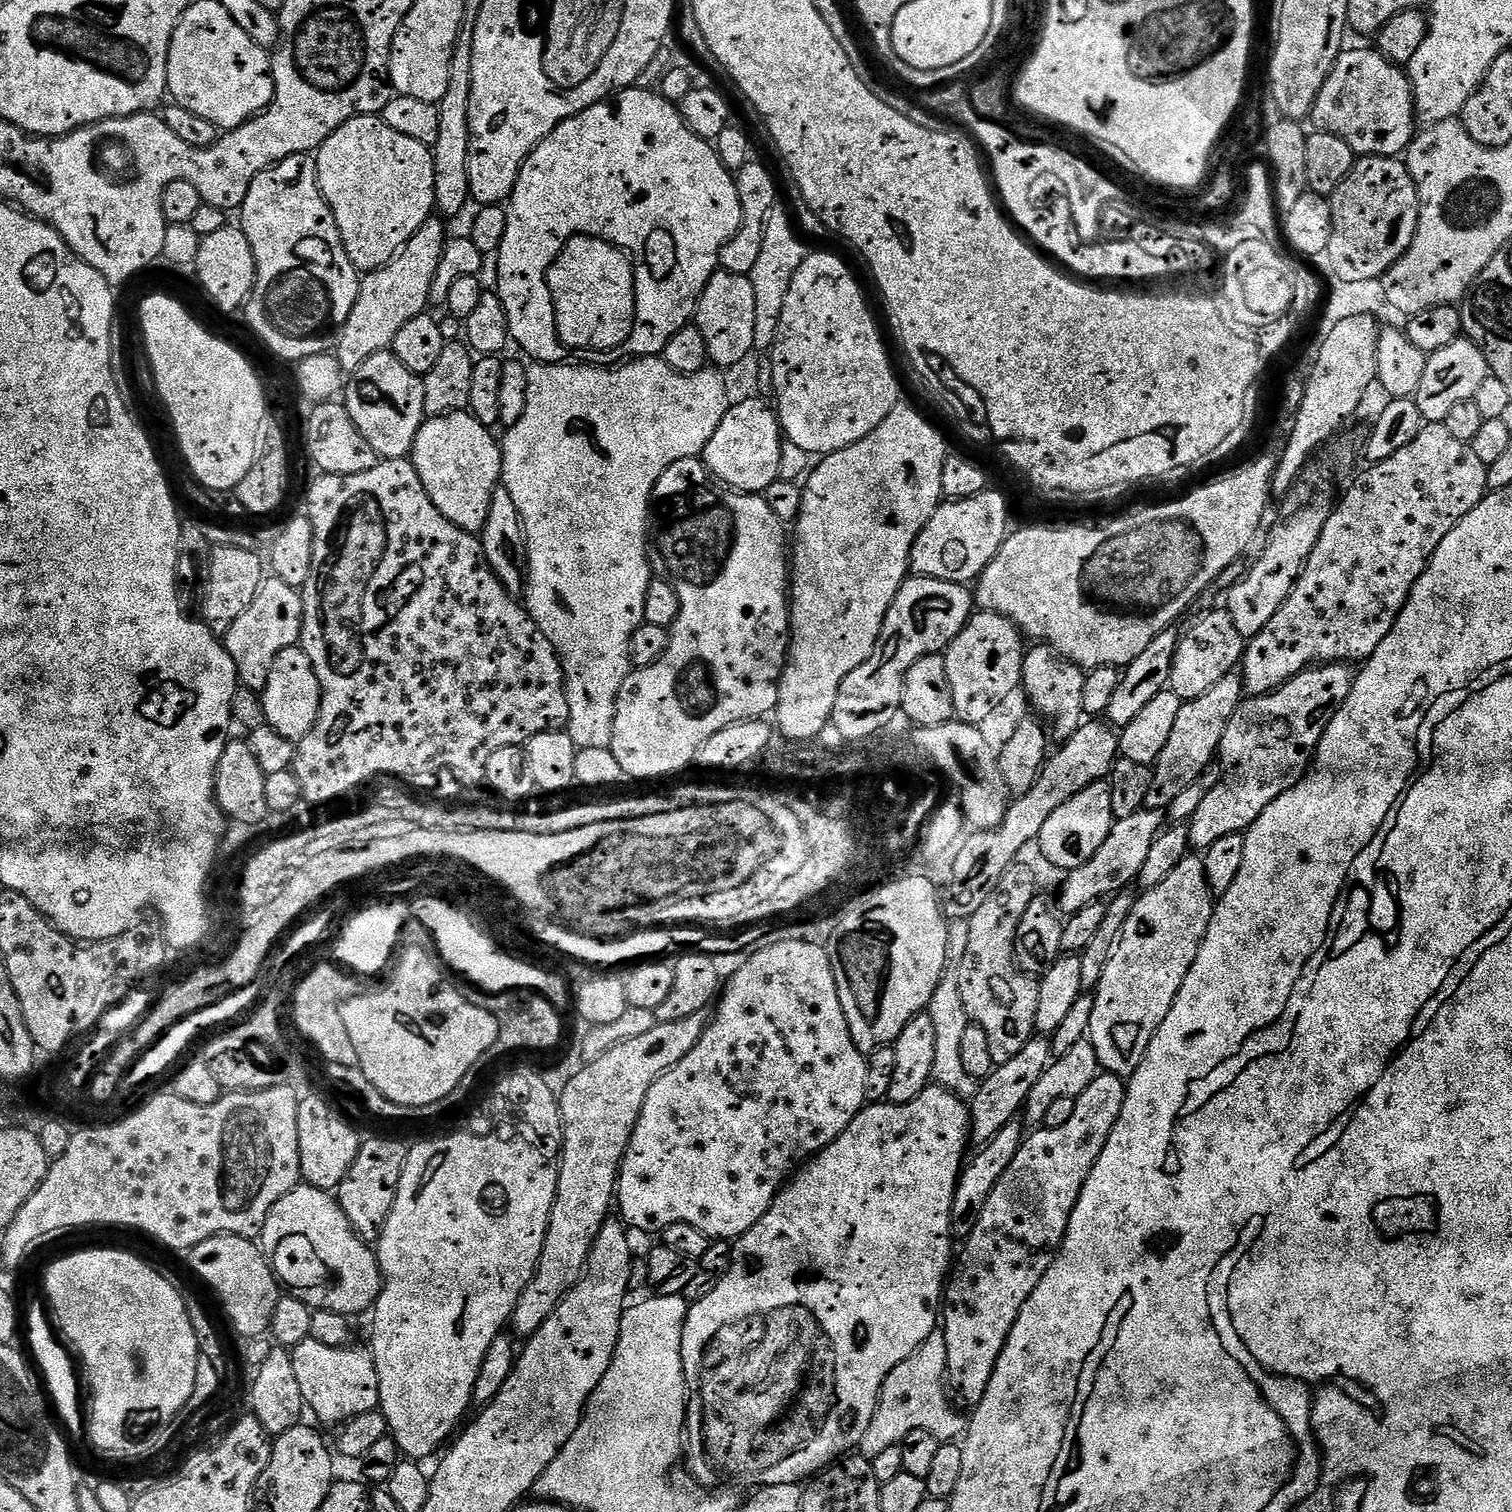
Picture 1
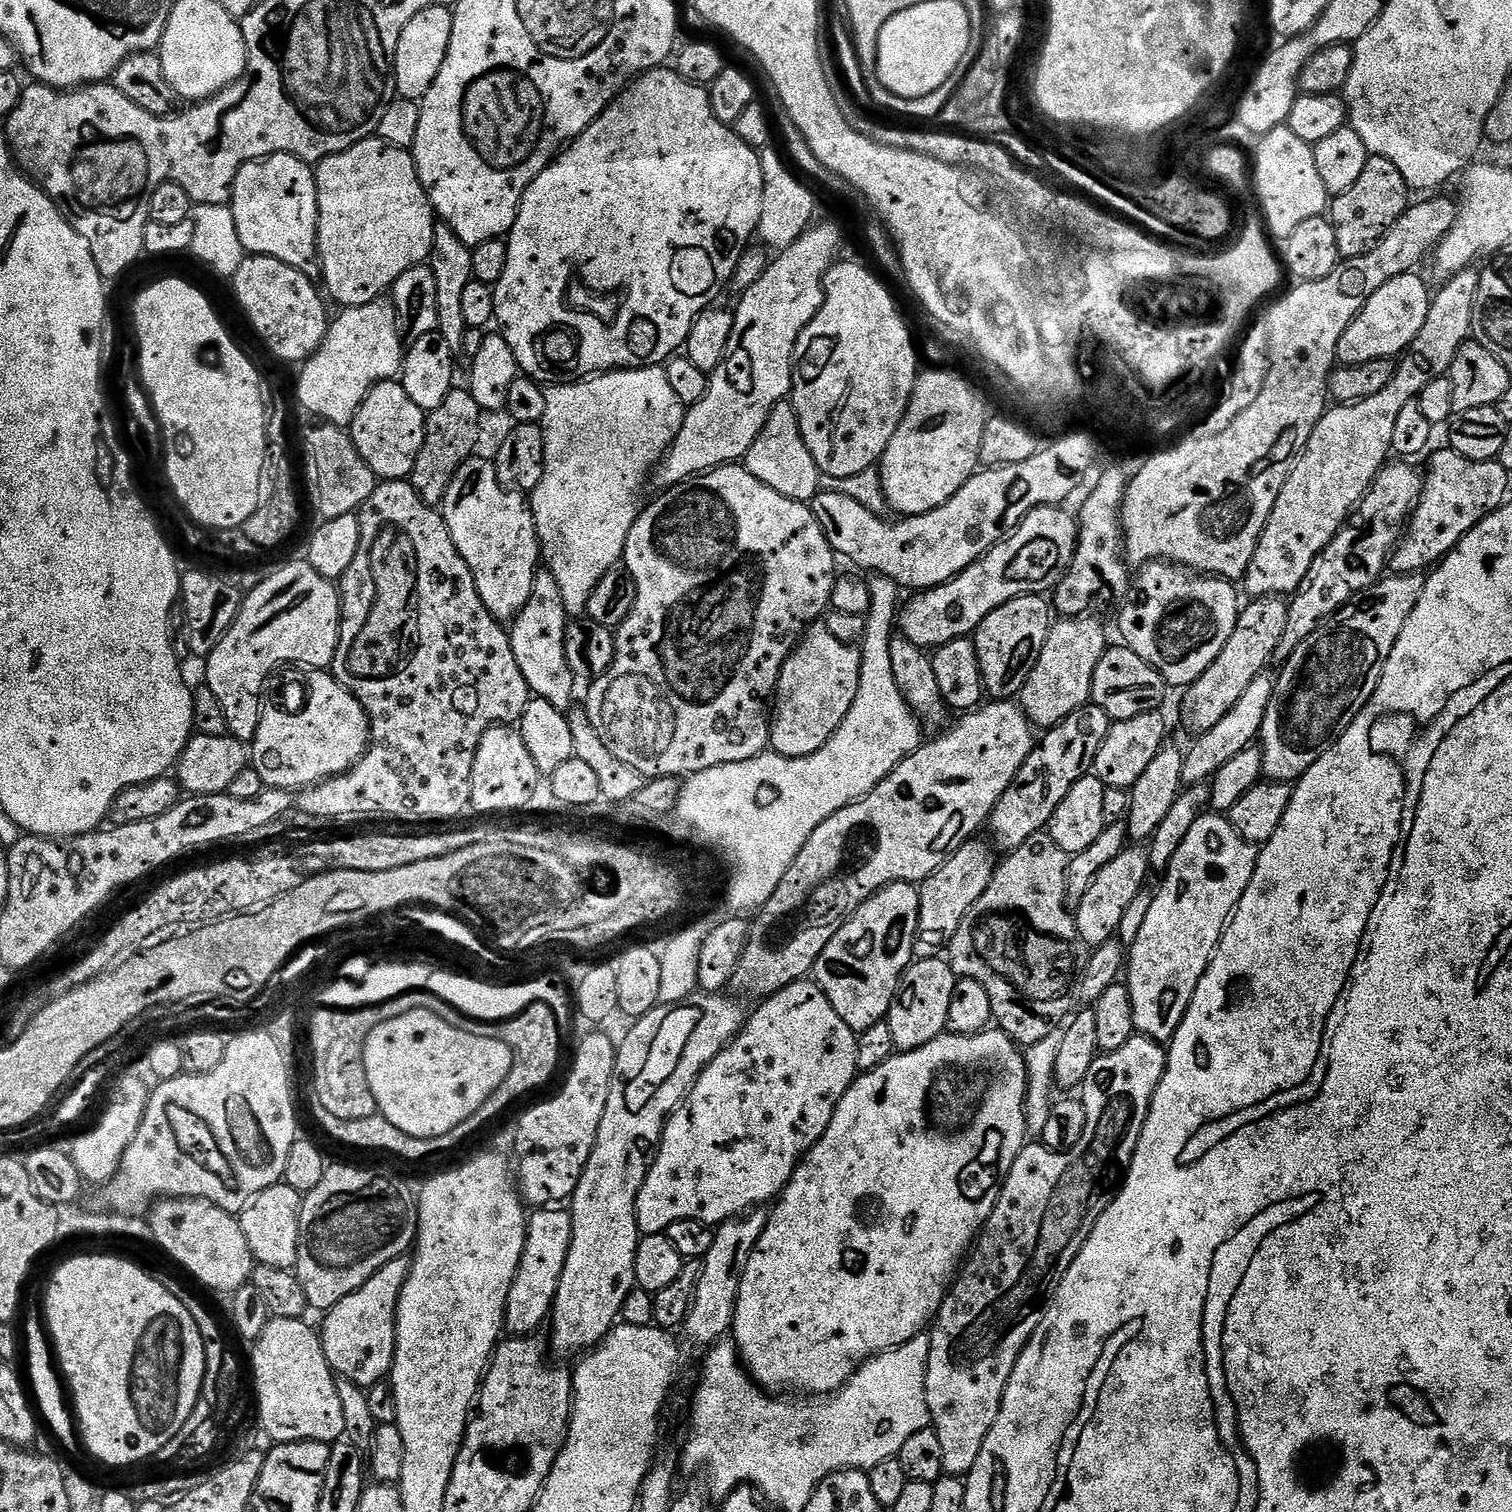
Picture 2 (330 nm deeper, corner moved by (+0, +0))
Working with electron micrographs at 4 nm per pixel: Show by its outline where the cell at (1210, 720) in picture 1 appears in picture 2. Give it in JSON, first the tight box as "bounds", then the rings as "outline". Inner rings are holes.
{"bounds":[1180,596,1288,734],"outline":[[[1257,596],[1249,599],[1240,609],[1240,617],[1236,623],[1234,634],[1230,634],[1230,642],[1222,646],[1222,654],[1210,662],[1210,670],[1202,674],[1193,684],[1189,684],[1183,693],[1184,705],[1180,708],[1180,716],[1192,734],[1210,730],[1218,718],[1222,718],[1238,702],[1242,690],[1254,682],[1254,678],[1264,671],[1272,659],[1282,634],[1286,632],[1286,614],[1288,600],[1278,596]]]}

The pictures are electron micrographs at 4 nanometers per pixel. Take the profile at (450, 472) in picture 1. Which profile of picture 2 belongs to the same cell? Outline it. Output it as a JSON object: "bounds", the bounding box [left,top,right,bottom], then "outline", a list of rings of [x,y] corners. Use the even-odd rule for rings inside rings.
{"bounds":[442,458,542,620],"outline":[[[473,458],[454,474],[454,482],[450,482],[444,495],[442,515],[458,554],[466,558],[470,574],[474,574],[486,610],[495,620],[515,620],[522,606],[526,606],[526,598],[530,598],[530,586],[534,586],[542,560],[536,520],[525,493],[505,488],[491,459]]]}

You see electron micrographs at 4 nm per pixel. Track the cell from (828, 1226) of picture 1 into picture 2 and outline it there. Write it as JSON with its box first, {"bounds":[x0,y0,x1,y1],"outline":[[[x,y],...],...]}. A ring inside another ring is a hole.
{"bounds":[730,1030,1028,1396],"outline":[[[999,1030],[975,1032],[969,1036],[945,1034],[934,1038],[930,1042],[926,1042],[926,1046],[918,1046],[909,1052],[894,1054],[886,1062],[882,1062],[882,1066],[878,1066],[869,1072],[860,1072],[859,1075],[857,1075],[856,1080],[850,1086],[850,1090],[846,1090],[842,1102],[838,1102],[838,1106],[834,1110],[834,1118],[830,1118],[830,1126],[826,1126],[826,1134],[822,1134],[822,1138],[818,1143],[806,1153],[804,1159],[800,1161],[800,1164],[794,1170],[790,1182],[775,1201],[774,1207],[776,1207],[776,1209],[771,1209],[768,1217],[768,1225],[762,1230],[762,1234],[758,1238],[758,1242],[754,1246],[754,1250],[746,1262],[746,1270],[740,1279],[740,1289],[738,1290],[738,1298],[736,1299],[736,1309],[734,1310],[734,1316],[732,1318],[730,1336],[731,1339],[736,1342],[736,1348],[740,1351],[740,1359],[748,1375],[751,1376],[761,1388],[771,1390],[776,1394],[788,1394],[791,1393],[788,1392],[791,1388],[797,1388],[797,1390],[800,1391],[797,1393],[811,1394],[812,1396],[826,1396],[837,1392],[864,1361],[870,1360],[874,1356],[879,1356],[881,1352],[889,1352],[891,1348],[897,1348],[906,1342],[910,1342],[915,1336],[921,1335],[921,1333],[933,1323],[936,1312],[940,1308],[940,1303],[944,1301],[945,1295],[949,1291],[950,1285],[957,1275],[966,1253],[971,1249],[976,1237],[980,1234],[980,1229],[983,1228],[984,1223],[988,1221],[990,1214],[994,1210],[997,1192],[1002,1183],[1002,1177],[1007,1173],[1008,1167],[1012,1165],[1017,1154],[1024,1149],[1026,1143],[1024,1098],[1027,1089],[1028,1075],[1026,1074],[1024,1052],[1018,1047],[1016,1041],[1010,1039],[1005,1032]]]}

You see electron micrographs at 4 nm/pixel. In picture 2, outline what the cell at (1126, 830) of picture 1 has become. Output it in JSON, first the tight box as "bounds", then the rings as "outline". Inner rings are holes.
{"bounds":[1181,674,1273,785],"outline":[[[1261,674],[1254,678],[1254,682],[1250,682],[1250,686],[1242,690],[1238,702],[1234,702],[1229,712],[1222,718],[1218,718],[1218,722],[1214,722],[1210,730],[1199,733],[1193,739],[1196,741],[1184,752],[1181,785],[1205,783],[1218,769],[1226,766],[1230,758],[1242,754],[1242,750],[1253,747],[1254,741],[1259,737],[1262,722],[1266,718],[1266,706],[1272,697],[1273,683],[1273,677],[1271,675],[1268,677],[1268,674]]]}

